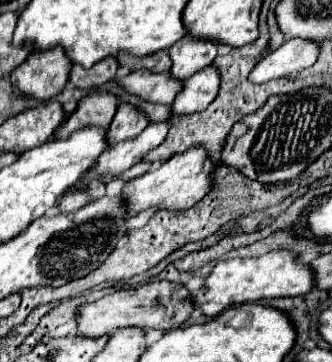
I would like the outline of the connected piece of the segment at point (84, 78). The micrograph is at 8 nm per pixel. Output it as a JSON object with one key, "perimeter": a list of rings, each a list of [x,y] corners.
{"perimeter":[[[110,56],[110,60],[102,60],[102,64],[94,64],[94,68],[84,70],[78,66],[72,66],[70,70],[70,82],[80,90],[92,90],[106,82],[112,82],[118,70],[116,58]]]}

